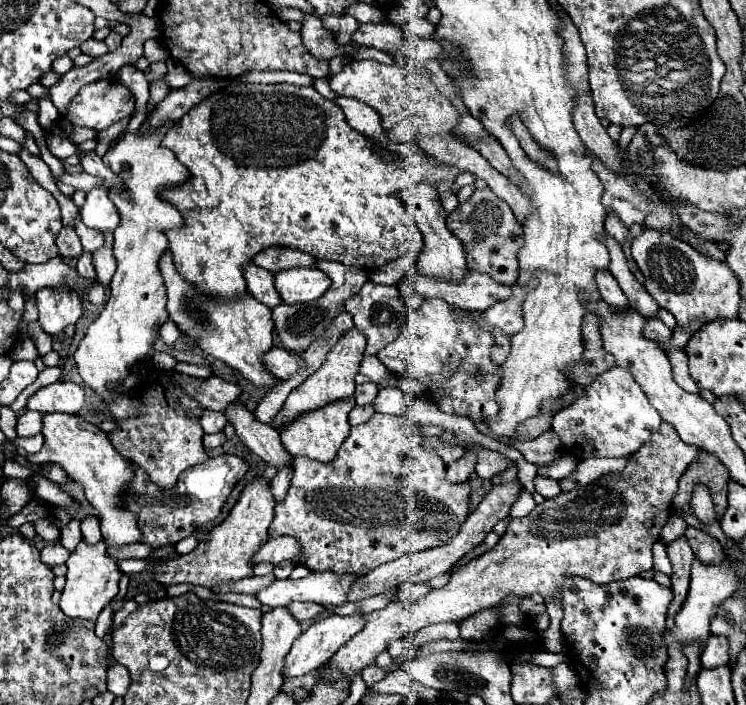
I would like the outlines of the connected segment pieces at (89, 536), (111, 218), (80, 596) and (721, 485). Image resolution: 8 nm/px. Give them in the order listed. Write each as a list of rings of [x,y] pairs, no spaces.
[[[93,516],[85,518],[83,524],[81,524],[81,534],[83,534],[83,540],[85,540],[85,542],[91,542],[91,544],[99,542],[99,540],[101,540],[101,532],[99,532],[99,522],[97,522],[97,518],[93,518]]]
[[[99,188],[99,190],[91,190],[91,194],[87,194],[85,204],[81,206],[81,218],[89,228],[95,230],[115,230],[119,226],[119,214],[115,204],[111,202],[107,190]]]
[[[81,542],[67,560],[67,574],[65,574],[67,582],[61,592],[61,600],[59,600],[61,612],[69,618],[89,620],[95,624],[101,610],[117,596],[119,578],[121,578],[121,570],[117,568],[117,560],[113,560],[107,554],[105,542],[99,542],[95,546],[87,546],[85,542]]]
[[[699,450],[699,458],[697,462],[693,462],[683,478],[679,480],[679,490],[673,498],[673,506],[677,512],[685,514],[685,512],[691,512],[691,506],[689,506],[689,500],[691,500],[691,488],[697,484],[697,482],[703,482],[711,488],[711,496],[713,496],[713,502],[715,502],[715,512],[717,516],[721,518],[727,510],[727,484],[729,484],[729,472],[727,468],[715,458],[715,454],[711,452],[705,452],[705,450]]]

